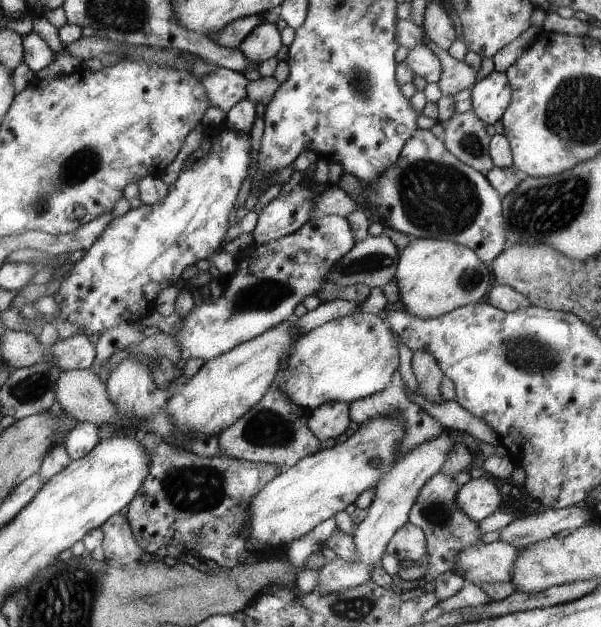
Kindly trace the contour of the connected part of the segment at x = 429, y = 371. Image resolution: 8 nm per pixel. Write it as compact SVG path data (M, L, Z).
M412 350L412 371L418 380L419 392L426 400L433 404L442 404L445 399L442 397L440 382L444 378L438 362L431 352L426 350Z

